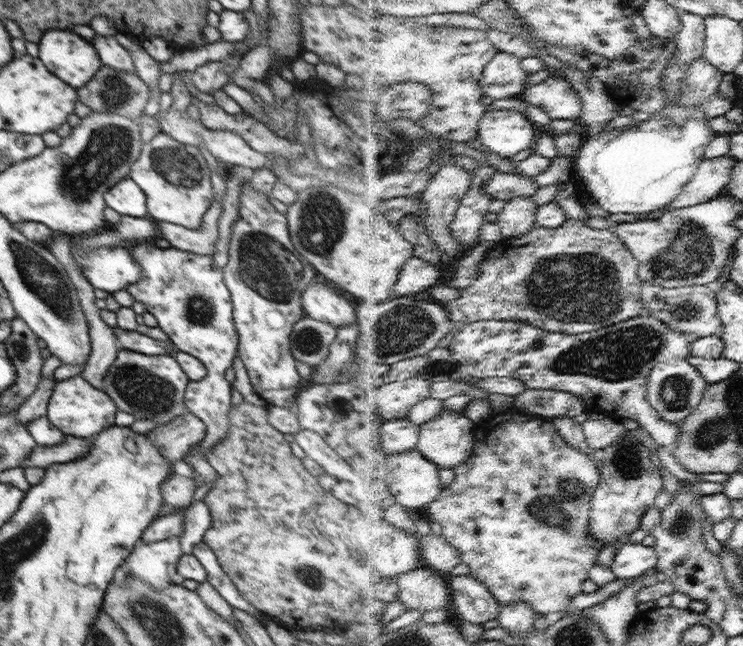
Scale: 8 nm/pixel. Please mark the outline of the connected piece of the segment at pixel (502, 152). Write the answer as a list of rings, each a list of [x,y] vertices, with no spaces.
[[[492,110],[481,120],[479,140],[501,157],[518,156],[532,148],[536,126],[520,110]]]

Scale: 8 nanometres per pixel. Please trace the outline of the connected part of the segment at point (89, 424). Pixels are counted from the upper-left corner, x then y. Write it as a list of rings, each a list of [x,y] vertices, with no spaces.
[[[79,375],[57,382],[49,398],[46,416],[56,428],[64,432],[65,436],[70,434],[72,437],[88,438],[88,436],[102,432],[104,428],[114,426],[116,410],[118,408],[110,400],[108,394],[104,394],[102,390],[96,390],[84,377]]]

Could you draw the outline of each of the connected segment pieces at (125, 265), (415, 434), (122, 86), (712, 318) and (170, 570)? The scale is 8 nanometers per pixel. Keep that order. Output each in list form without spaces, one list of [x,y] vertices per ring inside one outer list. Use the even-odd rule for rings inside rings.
[[[72,246],[72,257],[78,263],[78,267],[82,269],[82,273],[86,275],[86,279],[94,288],[100,288],[106,292],[113,293],[119,290],[126,290],[130,284],[140,282],[142,275],[142,267],[136,263],[136,259],[132,257],[132,253],[128,248],[92,248],[92,250],[84,250],[80,246]]]
[[[409,418],[388,420],[381,430],[383,447],[388,454],[409,452],[419,446],[422,428]]]
[[[102,65],[84,86],[77,89],[77,94],[79,100],[92,111],[112,112],[129,119],[139,120],[148,102],[150,92],[149,86],[137,74],[114,70],[110,66]]]
[[[645,282],[643,284],[643,299],[648,313],[670,323],[672,329],[690,334],[695,340],[714,335],[723,337],[726,332],[715,286],[696,284],[696,286],[671,289]]]
[[[176,536],[146,544],[139,542],[126,557],[125,574],[134,574],[154,590],[164,590],[172,584],[181,583],[176,564],[182,555],[180,540]]]

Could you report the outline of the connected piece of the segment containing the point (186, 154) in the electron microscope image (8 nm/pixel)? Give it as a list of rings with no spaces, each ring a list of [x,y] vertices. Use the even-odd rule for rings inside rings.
[[[161,131],[143,144],[128,177],[144,191],[148,200],[148,214],[154,221],[171,222],[196,230],[215,198],[211,171],[200,149],[194,145],[182,144]]]

